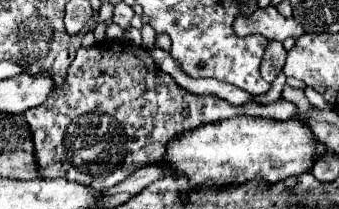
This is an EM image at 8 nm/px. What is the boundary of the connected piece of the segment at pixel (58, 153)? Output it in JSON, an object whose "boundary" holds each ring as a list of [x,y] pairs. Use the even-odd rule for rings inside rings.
{"boundary":[[[100,41],[92,47],[80,47],[76,51],[76,59],[68,69],[64,85],[54,87],[48,99],[42,105],[24,111],[24,117],[34,137],[38,165],[42,165],[42,177],[66,177],[68,181],[82,181],[82,185],[90,185],[94,189],[110,189],[122,183],[130,173],[134,173],[134,169],[160,161],[166,155],[168,143],[184,131],[192,131],[196,127],[236,115],[292,119],[296,117],[296,113],[298,107],[282,97],[268,105],[232,105],[216,95],[190,93],[182,89],[172,75],[158,71],[148,49],[126,45],[124,41]]]}

